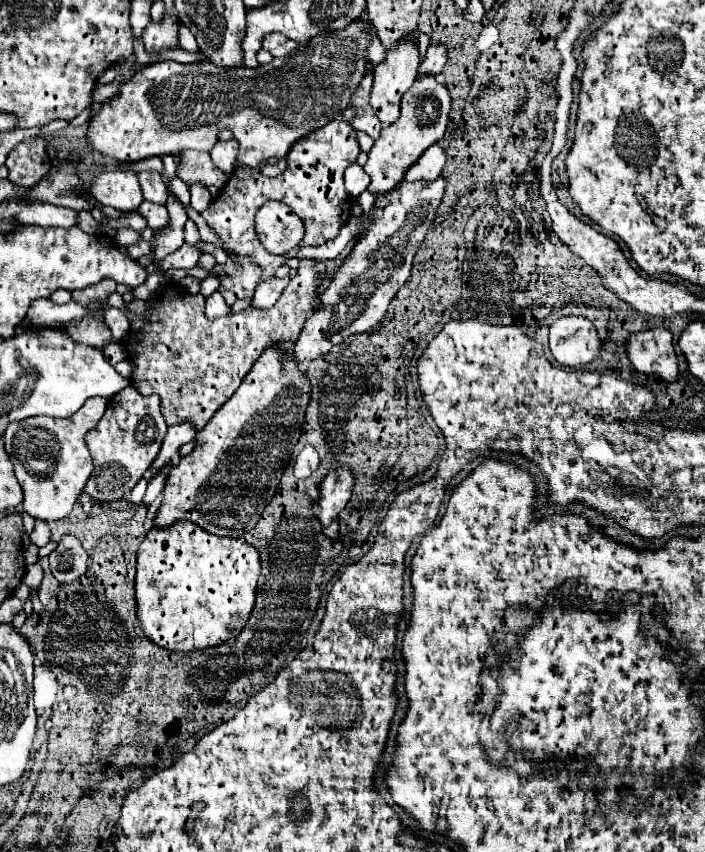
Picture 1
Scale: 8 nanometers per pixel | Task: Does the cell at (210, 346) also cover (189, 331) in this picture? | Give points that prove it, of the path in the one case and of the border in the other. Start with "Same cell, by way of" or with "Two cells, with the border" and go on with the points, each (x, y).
Same cell, by way of (202, 334)

